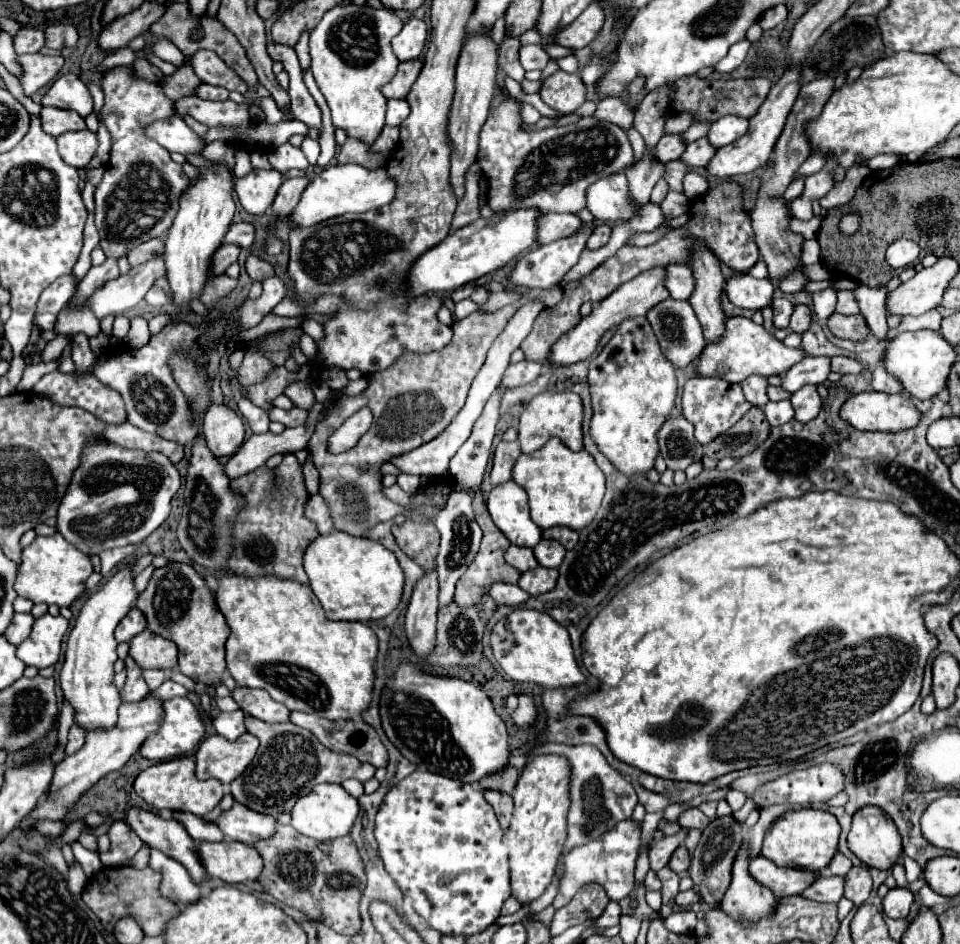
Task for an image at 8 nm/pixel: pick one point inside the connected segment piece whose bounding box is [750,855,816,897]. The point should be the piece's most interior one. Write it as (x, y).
(782, 881)

